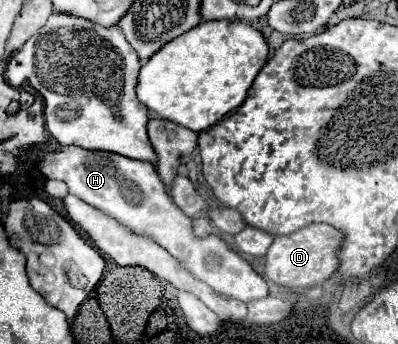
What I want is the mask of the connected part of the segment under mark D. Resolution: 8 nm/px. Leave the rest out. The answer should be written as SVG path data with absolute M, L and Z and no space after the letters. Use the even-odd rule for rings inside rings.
M326 223L308 225L296 233L276 237L264 257L264 273L270 281L284 287L314 287L326 281L338 267L334 249L340 245L342 233Z

